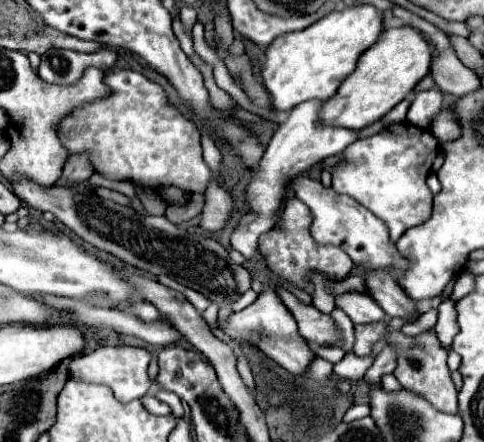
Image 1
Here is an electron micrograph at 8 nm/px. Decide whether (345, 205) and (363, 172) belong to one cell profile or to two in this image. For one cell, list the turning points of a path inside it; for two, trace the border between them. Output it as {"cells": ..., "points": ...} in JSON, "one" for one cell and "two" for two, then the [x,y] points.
{"cells":"two","points":[[332,187],[339,194],[351,196],[359,204],[368,208],[377,218],[383,220],[389,227],[392,241],[396,243]]}

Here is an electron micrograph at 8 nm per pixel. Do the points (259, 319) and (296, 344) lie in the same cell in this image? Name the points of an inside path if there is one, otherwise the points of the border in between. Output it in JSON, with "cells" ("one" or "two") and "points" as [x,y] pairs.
{"cells":"one","points":[[278,335]]}

